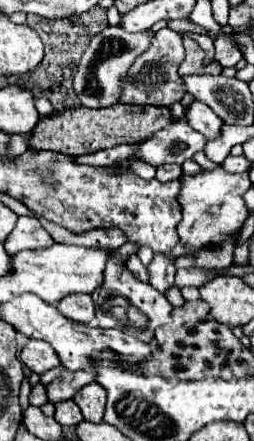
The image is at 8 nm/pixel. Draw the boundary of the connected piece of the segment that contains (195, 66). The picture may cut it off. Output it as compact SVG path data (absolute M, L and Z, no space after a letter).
M183 38L187 56L179 68L179 74L219 74L221 72L221 64L219 62L205 62L205 50L191 38Z

